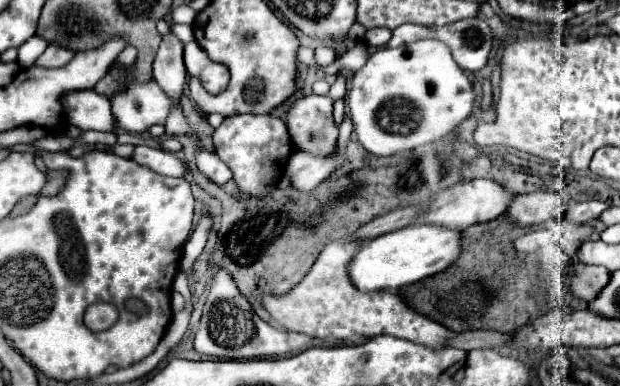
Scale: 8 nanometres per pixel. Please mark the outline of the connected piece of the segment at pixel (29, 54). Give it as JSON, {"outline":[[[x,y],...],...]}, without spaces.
{"outline":[[[30,37],[22,47],[18,47],[18,65],[20,67],[32,67],[34,61],[44,53],[46,49],[46,41],[42,41],[42,37]]]}

